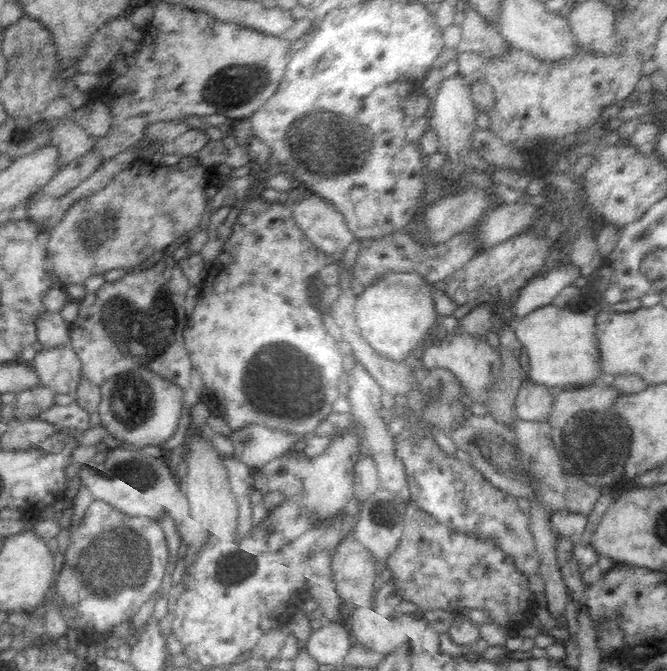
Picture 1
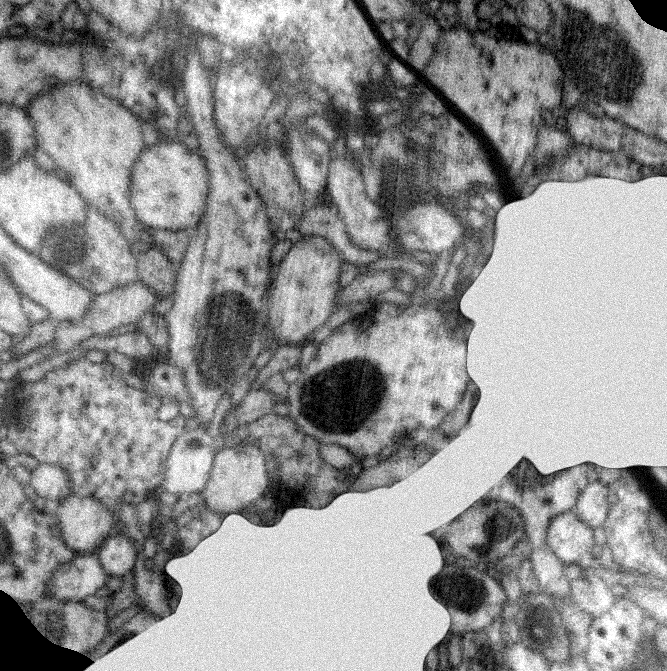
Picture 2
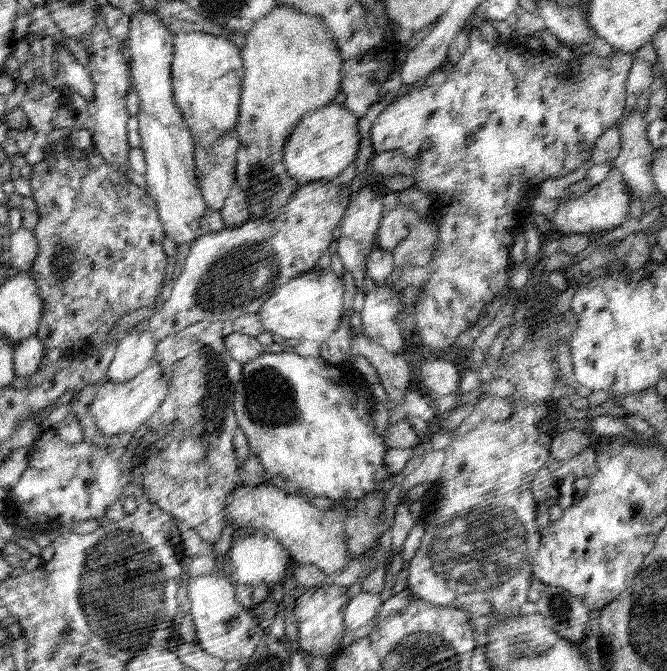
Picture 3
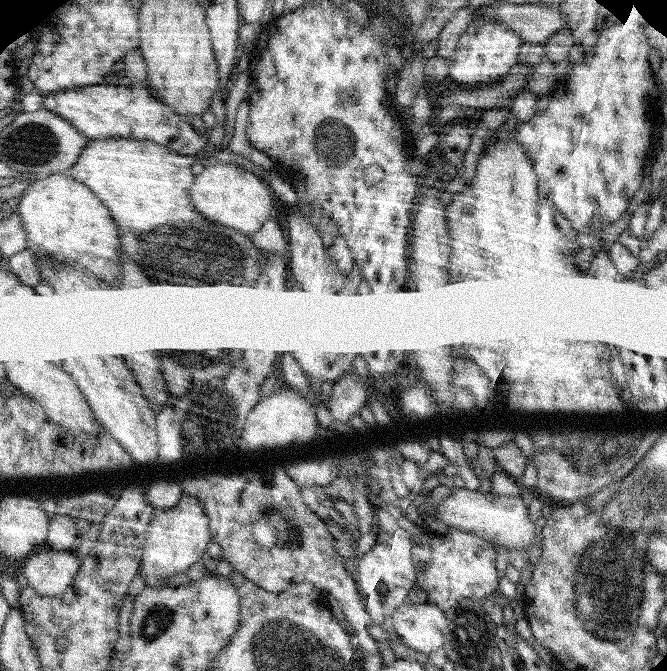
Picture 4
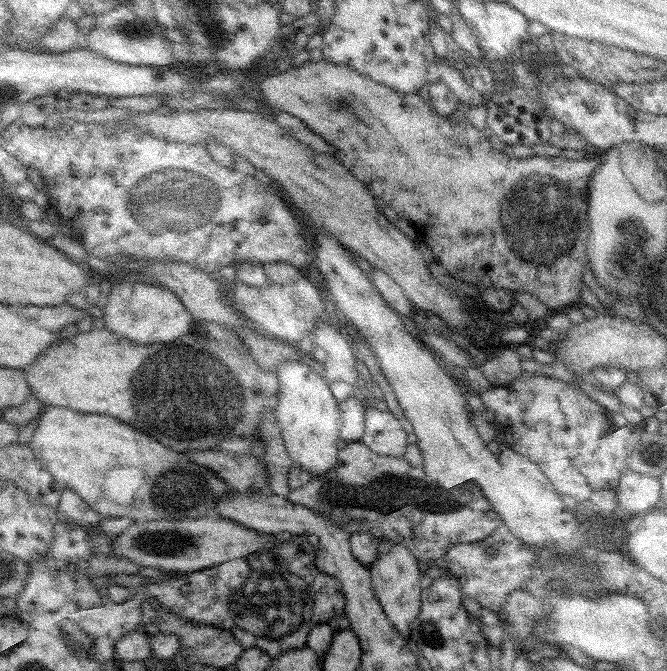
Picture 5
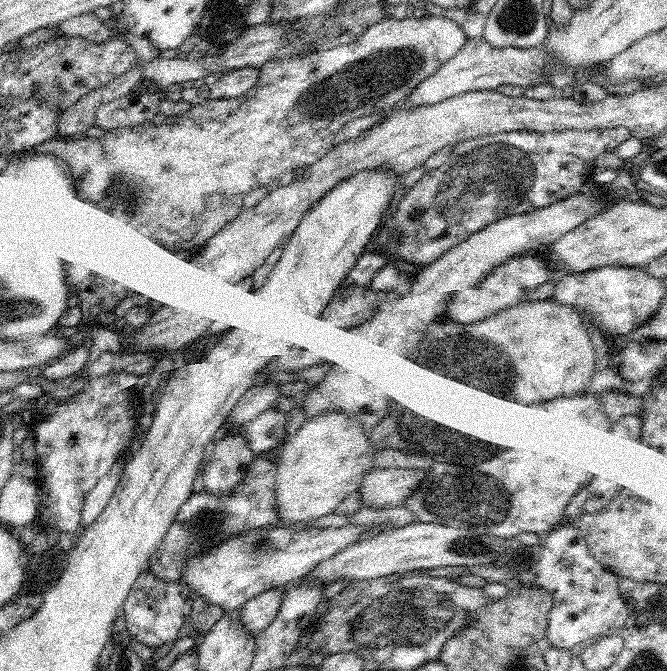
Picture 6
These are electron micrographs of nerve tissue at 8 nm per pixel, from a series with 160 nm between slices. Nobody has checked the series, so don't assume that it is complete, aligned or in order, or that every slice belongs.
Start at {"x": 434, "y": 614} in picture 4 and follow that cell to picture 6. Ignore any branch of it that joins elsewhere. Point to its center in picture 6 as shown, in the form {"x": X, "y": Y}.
{"x": 17, "y": 501}

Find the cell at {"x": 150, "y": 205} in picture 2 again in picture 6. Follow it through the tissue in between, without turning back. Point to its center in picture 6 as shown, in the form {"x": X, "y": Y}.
{"x": 519, "y": 279}

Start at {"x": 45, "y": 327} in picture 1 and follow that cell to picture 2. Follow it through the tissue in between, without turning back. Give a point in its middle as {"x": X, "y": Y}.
{"x": 592, "y": 508}

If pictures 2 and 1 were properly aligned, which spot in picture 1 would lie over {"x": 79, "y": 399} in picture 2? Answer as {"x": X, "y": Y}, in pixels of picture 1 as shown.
{"x": 495, "y": 563}

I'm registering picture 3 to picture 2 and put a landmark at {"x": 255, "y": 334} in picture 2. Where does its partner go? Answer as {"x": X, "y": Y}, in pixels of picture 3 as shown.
{"x": 268, "y": 291}

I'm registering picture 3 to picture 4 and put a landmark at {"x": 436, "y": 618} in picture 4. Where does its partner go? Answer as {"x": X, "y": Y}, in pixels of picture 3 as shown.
{"x": 241, "y": 645}

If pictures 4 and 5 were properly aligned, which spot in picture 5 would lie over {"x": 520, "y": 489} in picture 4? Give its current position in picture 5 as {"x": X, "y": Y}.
{"x": 549, "y": 321}

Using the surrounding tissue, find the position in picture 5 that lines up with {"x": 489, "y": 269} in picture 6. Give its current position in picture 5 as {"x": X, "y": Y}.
{"x": 169, "y": 292}

